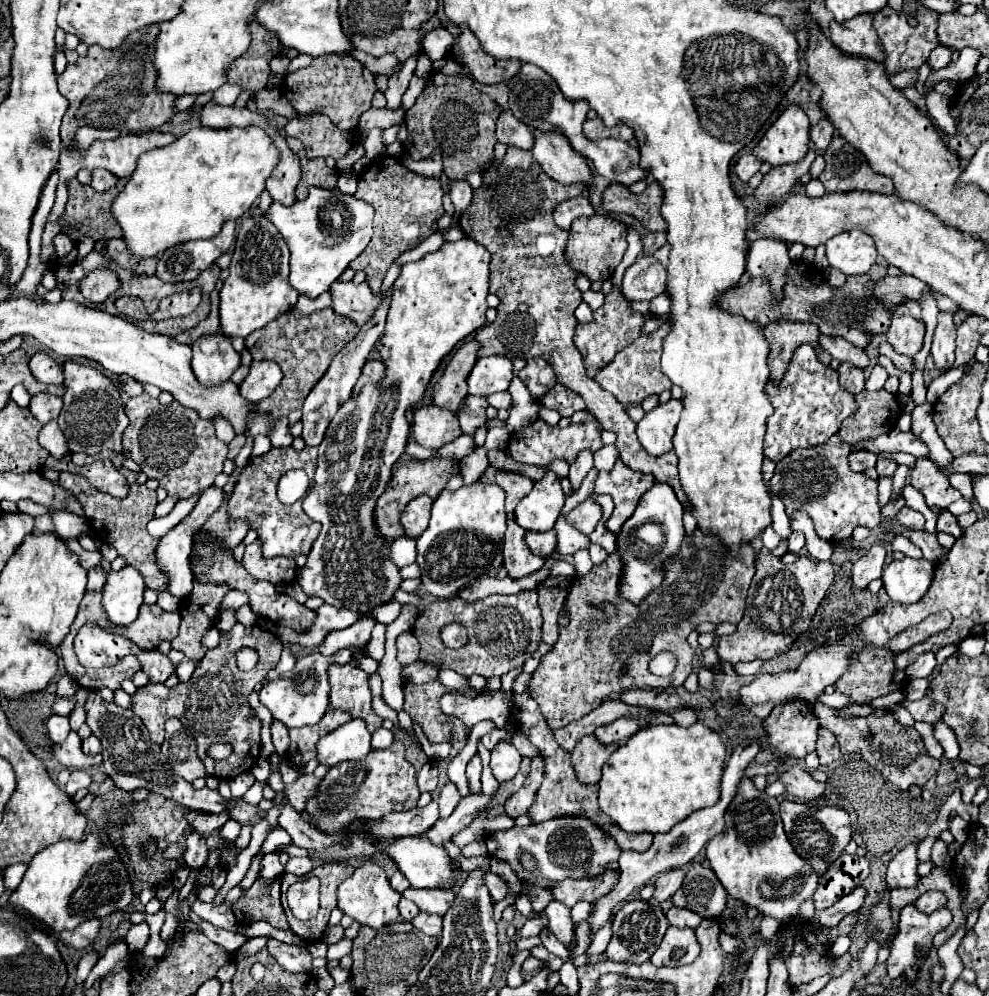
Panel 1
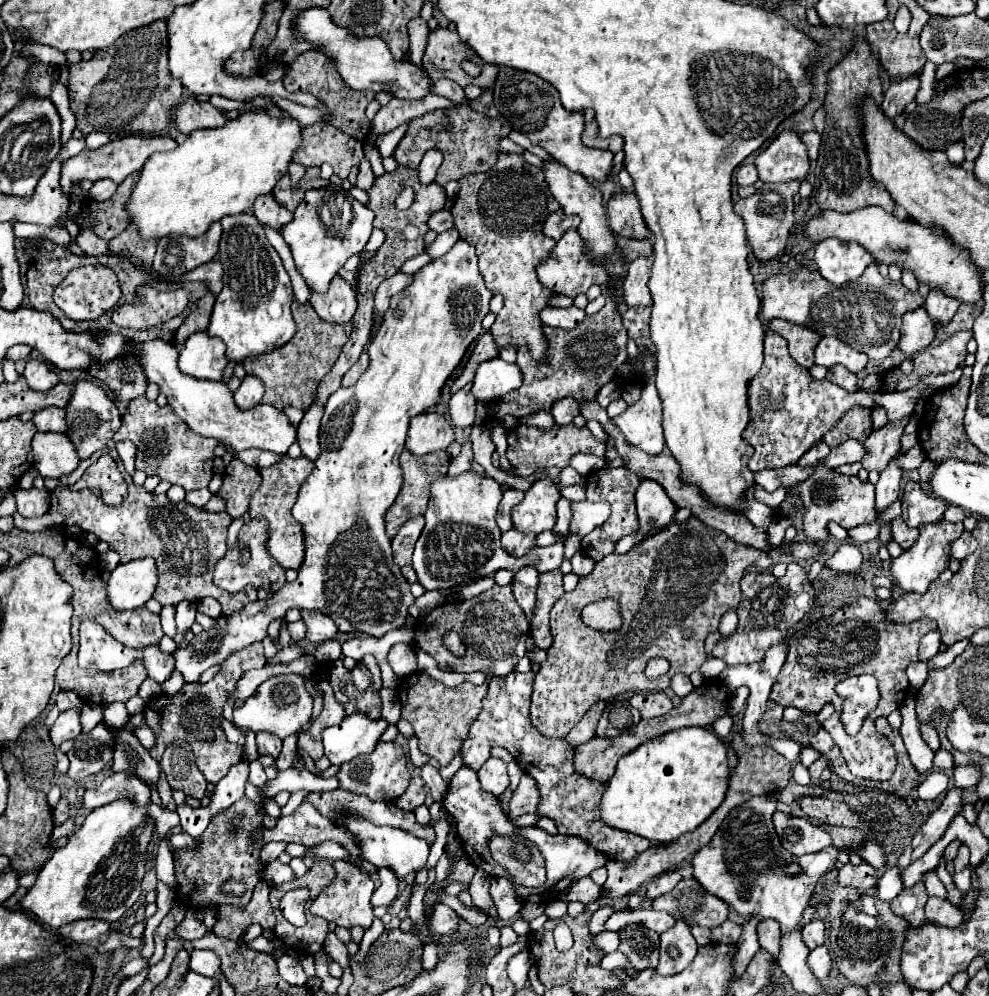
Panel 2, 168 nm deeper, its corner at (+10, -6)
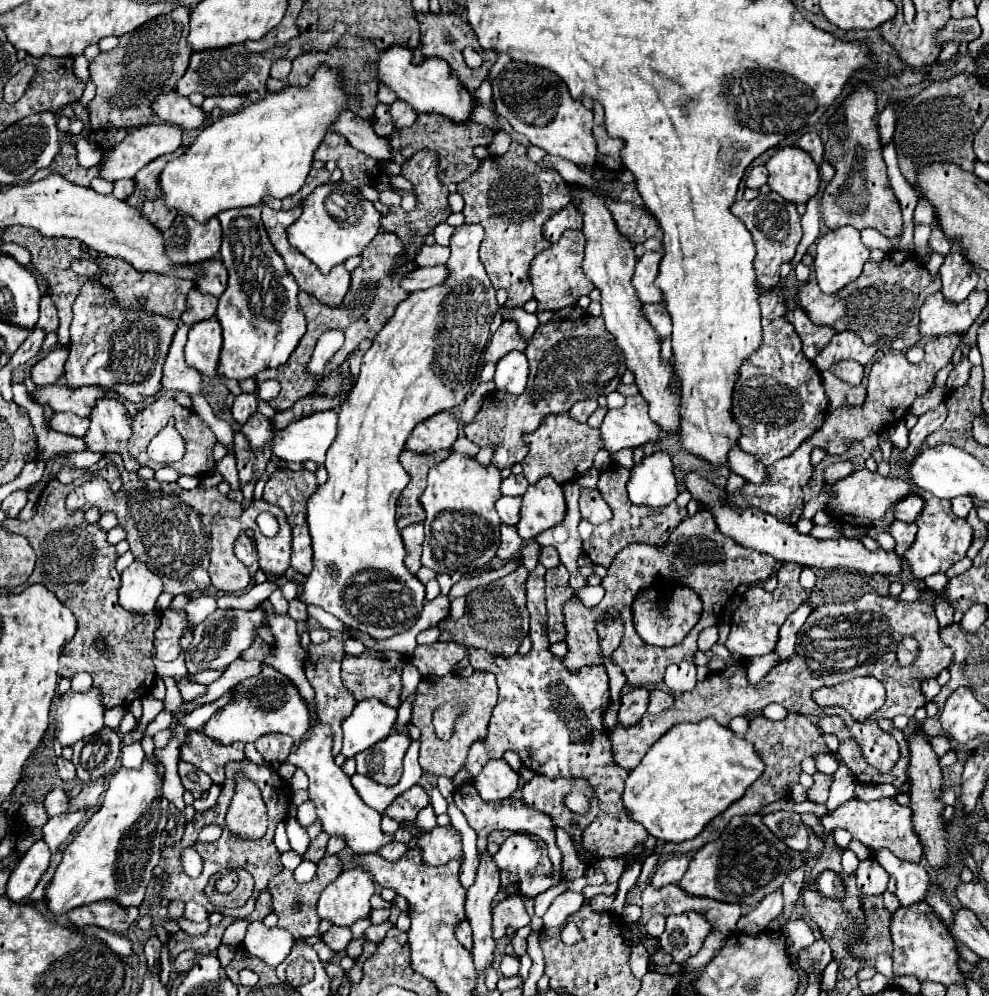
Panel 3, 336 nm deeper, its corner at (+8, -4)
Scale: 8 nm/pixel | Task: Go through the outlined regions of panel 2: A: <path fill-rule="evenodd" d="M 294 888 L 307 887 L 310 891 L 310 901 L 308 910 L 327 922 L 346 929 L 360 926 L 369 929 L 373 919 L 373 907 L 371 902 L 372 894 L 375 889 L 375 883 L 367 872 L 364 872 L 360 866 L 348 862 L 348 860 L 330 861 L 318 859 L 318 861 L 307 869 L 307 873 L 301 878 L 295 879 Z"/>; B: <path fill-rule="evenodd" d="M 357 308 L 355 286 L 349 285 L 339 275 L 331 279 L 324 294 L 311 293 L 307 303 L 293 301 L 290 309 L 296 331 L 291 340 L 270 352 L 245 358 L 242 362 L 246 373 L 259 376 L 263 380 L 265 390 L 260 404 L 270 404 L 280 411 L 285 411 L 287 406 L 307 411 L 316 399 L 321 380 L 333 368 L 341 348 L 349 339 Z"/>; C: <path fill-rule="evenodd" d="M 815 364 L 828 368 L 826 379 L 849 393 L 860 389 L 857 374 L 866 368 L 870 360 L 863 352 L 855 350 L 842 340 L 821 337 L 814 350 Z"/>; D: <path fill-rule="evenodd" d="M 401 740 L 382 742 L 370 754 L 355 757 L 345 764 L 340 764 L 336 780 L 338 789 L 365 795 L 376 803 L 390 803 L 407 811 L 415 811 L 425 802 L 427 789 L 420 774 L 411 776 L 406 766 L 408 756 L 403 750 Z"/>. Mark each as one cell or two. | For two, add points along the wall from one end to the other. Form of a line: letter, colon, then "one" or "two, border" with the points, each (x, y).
A: two, border (332, 861), (334, 878), (310, 901)
B: two, border (309, 301), (312, 309), (321, 319), (330, 323), (351, 322)
C: two, border (828, 369), (835, 364), (840, 364), (856, 375)
D: two, border (412, 776), (405, 791), (392, 803)

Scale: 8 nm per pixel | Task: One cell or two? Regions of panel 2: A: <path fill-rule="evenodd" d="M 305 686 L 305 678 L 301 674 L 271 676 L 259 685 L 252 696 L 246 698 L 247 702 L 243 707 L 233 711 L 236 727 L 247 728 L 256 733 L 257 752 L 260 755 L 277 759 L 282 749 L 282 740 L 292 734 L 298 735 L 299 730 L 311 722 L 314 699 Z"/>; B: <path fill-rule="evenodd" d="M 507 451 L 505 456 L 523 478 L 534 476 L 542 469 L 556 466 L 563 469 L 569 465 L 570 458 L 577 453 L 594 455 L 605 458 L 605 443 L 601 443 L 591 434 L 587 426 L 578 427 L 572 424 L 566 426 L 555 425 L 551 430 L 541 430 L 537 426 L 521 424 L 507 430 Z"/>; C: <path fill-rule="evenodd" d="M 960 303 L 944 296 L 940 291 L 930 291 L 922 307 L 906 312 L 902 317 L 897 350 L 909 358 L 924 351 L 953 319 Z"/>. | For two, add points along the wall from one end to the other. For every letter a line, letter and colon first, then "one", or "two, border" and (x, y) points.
A: two, border (256, 733), (259, 731), (269, 731), (281, 740)
B: one
C: two, border (923, 306), (923, 309), (938, 330)

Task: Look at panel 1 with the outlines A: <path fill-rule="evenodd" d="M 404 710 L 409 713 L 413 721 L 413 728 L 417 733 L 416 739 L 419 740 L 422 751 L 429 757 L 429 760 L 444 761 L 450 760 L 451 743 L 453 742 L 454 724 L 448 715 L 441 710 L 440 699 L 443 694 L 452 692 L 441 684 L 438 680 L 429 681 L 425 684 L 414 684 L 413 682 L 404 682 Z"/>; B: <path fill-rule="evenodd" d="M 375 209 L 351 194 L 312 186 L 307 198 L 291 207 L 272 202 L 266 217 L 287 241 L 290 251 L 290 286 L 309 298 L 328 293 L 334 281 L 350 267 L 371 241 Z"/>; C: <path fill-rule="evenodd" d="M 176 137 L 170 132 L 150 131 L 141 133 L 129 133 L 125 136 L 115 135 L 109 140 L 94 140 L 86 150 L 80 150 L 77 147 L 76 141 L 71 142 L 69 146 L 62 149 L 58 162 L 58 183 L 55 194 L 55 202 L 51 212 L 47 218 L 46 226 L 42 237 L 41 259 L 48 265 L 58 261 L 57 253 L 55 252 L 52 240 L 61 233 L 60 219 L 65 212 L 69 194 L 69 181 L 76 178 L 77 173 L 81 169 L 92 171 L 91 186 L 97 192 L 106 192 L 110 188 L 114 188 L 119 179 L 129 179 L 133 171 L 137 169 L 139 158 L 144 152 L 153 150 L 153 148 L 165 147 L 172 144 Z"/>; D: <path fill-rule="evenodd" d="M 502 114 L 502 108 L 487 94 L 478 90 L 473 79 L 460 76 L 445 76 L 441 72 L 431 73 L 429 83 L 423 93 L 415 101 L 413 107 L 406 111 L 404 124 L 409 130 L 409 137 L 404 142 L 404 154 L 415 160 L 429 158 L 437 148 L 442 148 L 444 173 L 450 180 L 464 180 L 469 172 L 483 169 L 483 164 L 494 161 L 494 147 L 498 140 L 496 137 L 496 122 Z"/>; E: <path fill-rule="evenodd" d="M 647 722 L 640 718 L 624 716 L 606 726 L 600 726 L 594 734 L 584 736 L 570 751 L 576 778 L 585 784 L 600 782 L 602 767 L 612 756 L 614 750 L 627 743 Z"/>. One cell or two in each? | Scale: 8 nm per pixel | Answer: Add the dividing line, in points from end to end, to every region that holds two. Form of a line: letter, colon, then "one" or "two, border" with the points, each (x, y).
A: two, border (413, 722), (421, 728), (431, 741), (448, 741), (450, 743)
B: one
C: two, border (92, 171), (102, 168), (120, 178)
D: one
E: two, border (593, 736), (603, 744), (616, 742), (619, 745)

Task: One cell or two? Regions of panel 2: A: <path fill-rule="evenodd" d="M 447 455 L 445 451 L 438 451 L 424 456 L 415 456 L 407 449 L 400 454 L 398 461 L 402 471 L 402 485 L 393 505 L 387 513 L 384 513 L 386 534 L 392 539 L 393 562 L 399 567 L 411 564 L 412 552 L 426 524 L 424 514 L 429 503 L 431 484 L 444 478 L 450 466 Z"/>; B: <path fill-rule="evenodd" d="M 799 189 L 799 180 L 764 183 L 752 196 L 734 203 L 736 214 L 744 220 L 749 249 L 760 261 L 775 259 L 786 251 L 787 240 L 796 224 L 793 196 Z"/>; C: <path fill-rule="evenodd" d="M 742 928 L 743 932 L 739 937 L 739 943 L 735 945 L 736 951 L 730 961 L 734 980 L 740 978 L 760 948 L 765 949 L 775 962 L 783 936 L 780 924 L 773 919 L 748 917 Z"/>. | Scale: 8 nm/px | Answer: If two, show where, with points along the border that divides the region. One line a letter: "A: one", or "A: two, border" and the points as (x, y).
A: two, border (423, 515), (418, 514), (409, 517), (398, 528), (392, 538)
B: one
C: two, border (762, 920), (756, 925), (755, 929), (760, 947)

